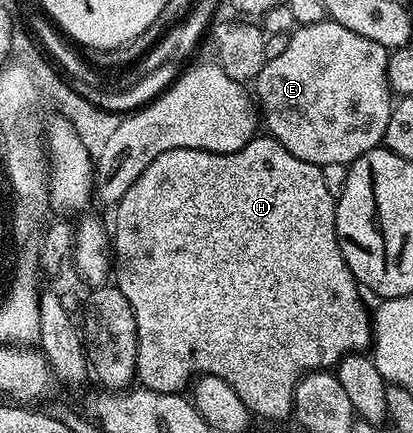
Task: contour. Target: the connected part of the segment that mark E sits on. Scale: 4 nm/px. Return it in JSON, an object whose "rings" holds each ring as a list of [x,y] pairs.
{"rings":[[[331,19],[292,29],[286,51],[282,51],[278,59],[267,59],[254,80],[254,97],[263,124],[264,121],[268,124],[267,132],[282,143],[290,155],[298,155],[298,159],[306,159],[306,163],[321,167],[351,165],[366,155],[366,151],[377,148],[386,135],[394,104],[394,94],[388,85],[389,56],[389,50]]]}

